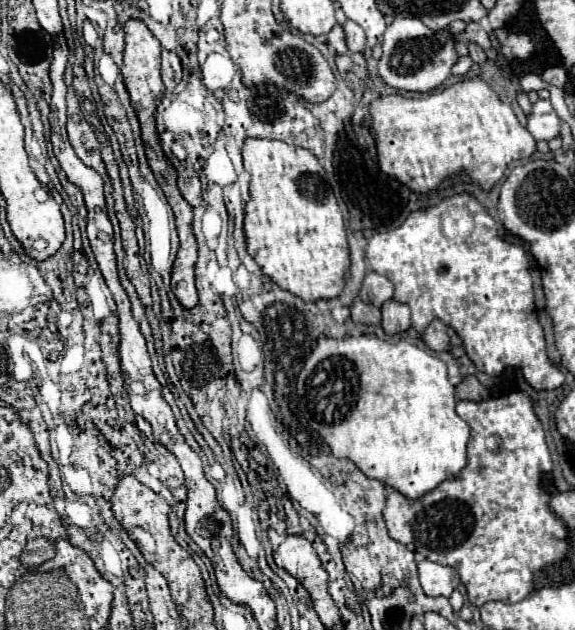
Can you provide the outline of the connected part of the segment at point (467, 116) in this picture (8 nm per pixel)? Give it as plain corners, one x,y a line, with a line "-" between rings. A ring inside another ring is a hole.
480,76
420,98
380,96
370,102
370,116
380,170
418,194
428,194
446,178
458,174
468,174
476,186
490,192
512,160
530,158
536,152
536,140
528,128
518,122
510,104
500,100
498,92

